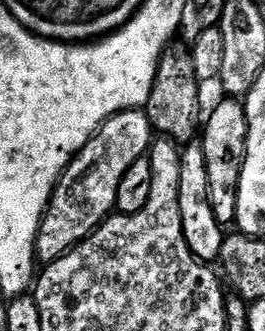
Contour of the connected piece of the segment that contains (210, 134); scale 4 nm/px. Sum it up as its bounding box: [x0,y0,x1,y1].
[200,97,248,228]

